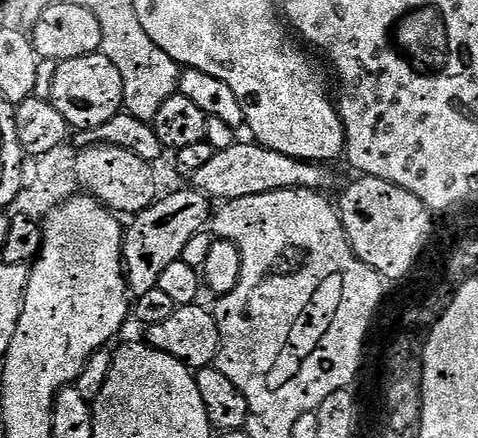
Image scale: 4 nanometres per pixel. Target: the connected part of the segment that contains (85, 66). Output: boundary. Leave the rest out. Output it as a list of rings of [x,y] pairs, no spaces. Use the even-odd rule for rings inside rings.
[[[104,53],[87,54],[74,60],[59,63],[53,78],[52,103],[62,112],[69,127],[99,131],[124,106],[123,82],[117,68]]]

